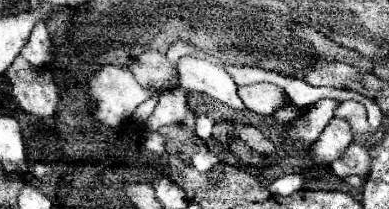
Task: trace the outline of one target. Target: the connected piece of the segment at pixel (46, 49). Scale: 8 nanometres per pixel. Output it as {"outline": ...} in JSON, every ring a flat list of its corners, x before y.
{"outline":[[44,20,36,22,36,26,32,28,30,42,22,48,22,58,26,58,30,64,34,66,44,66,50,64,54,60,54,44,50,40,50,34,46,30]]}

